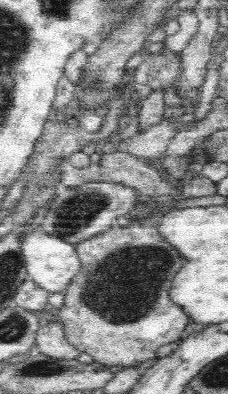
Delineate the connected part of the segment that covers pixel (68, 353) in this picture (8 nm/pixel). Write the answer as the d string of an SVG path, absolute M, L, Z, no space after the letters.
M60 321L41 326L35 335L35 343L36 351L55 359L70 360L80 354L80 351L65 337L65 330Z

